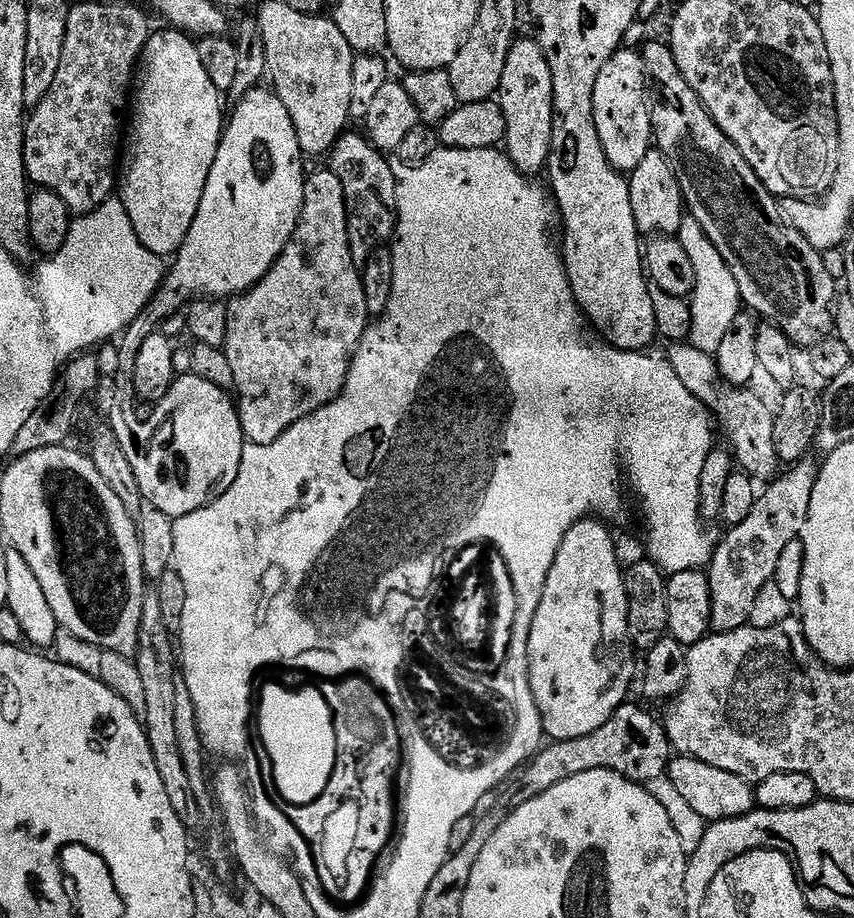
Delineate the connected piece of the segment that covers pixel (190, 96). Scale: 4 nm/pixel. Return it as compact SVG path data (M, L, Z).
M153 31L140 57L134 111L130 116L132 148L123 149L122 171L118 176L118 199L126 206L126 214L130 214L130 226L134 226L138 242L161 258L175 257L186 242L186 234L190 234L190 226L194 226L226 123L226 108L224 112L220 105L222 94L210 82L210 74L206 74L206 66L198 58L197 41L187 32L167 31Z

